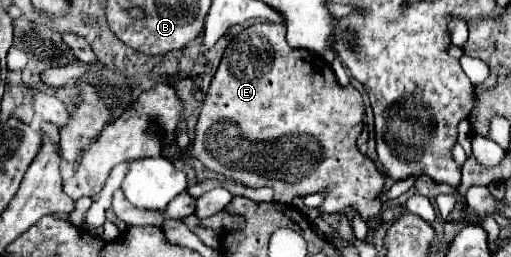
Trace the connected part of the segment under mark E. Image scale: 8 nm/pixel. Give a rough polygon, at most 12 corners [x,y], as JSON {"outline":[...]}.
{"outline":[[262,22],[228,44],[192,156],[274,202],[380,214],[364,102]]}

